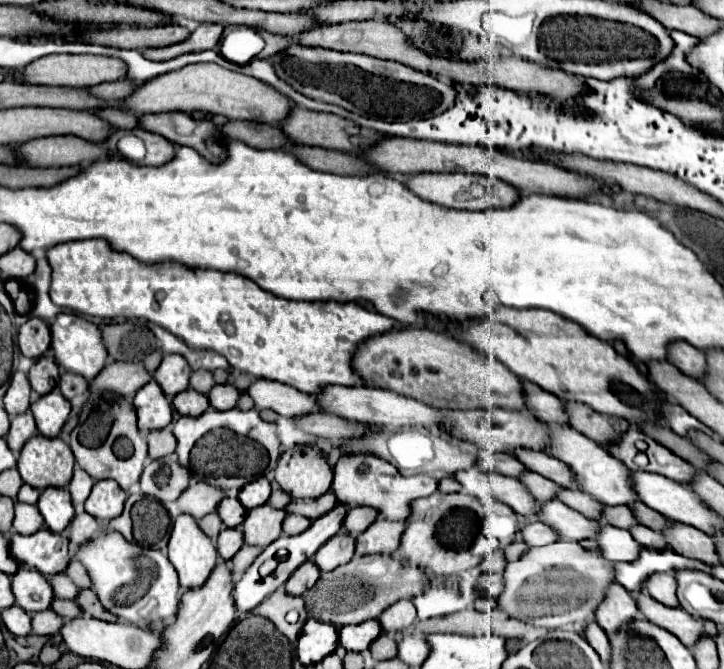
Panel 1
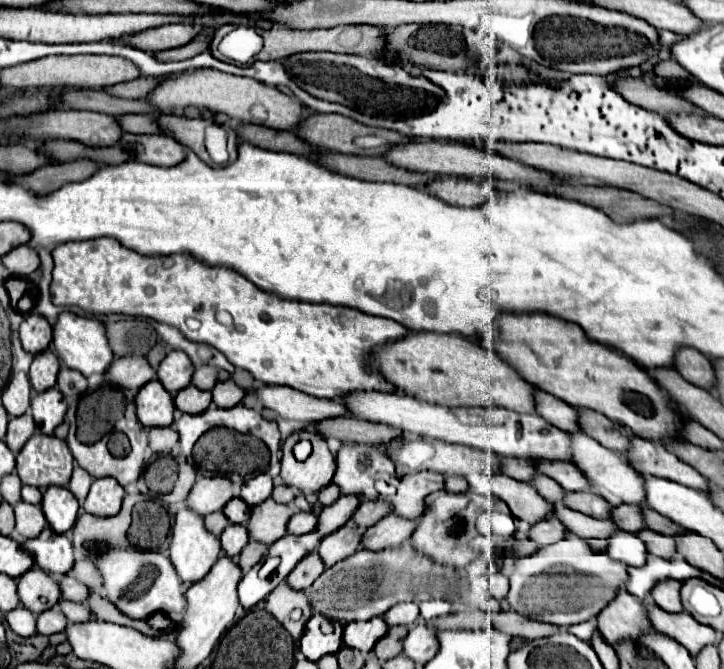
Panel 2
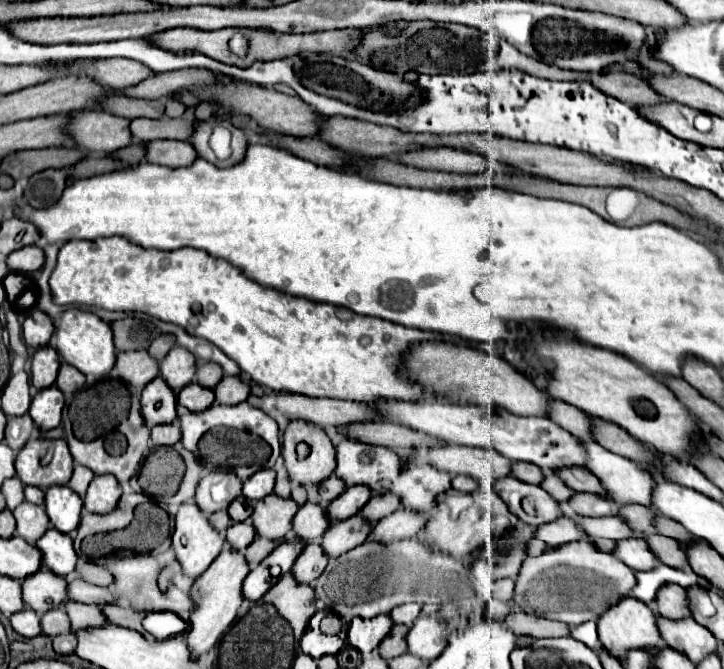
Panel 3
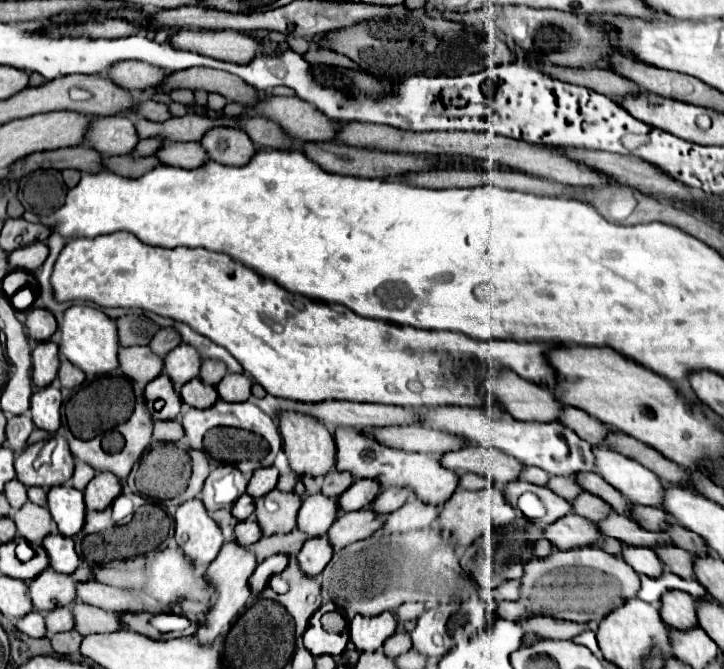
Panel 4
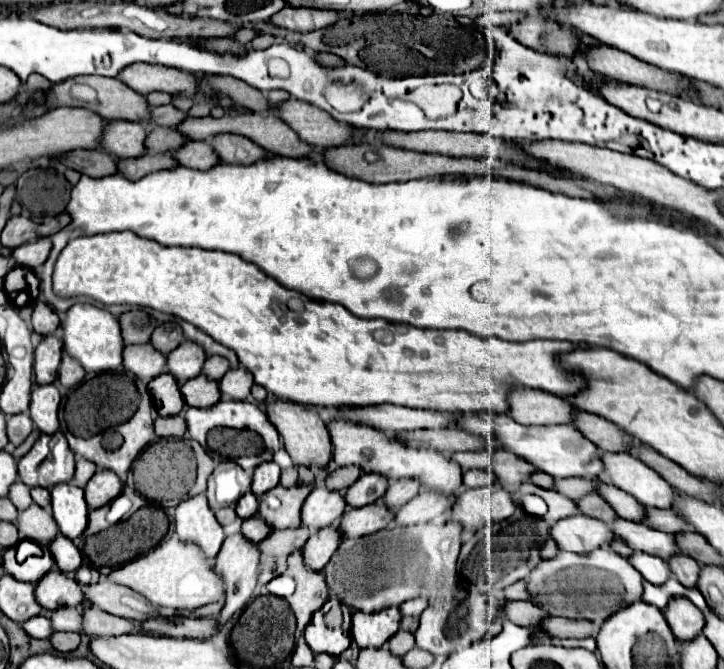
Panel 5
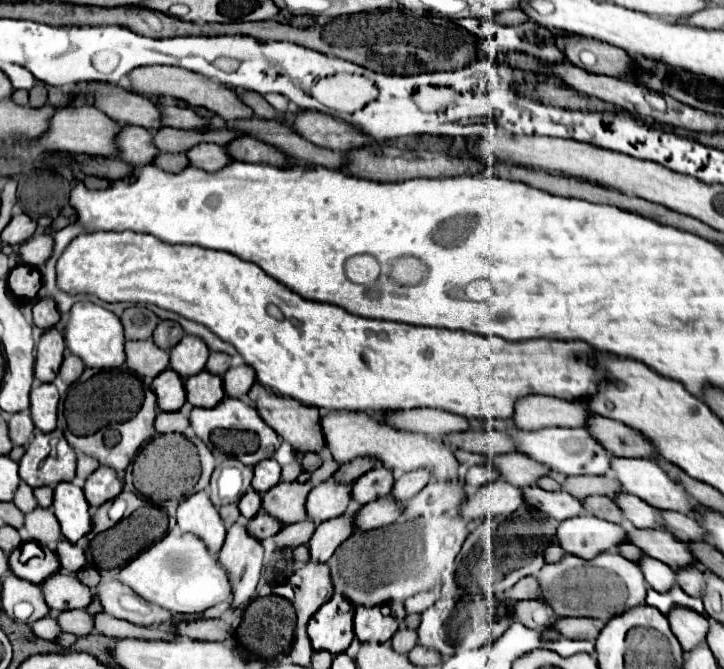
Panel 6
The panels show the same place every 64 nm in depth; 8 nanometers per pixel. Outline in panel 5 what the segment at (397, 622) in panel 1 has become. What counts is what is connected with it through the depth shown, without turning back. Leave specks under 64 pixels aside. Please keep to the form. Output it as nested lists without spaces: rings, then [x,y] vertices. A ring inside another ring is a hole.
[[[426,598],[408,600],[408,602],[404,602],[404,604],[400,606],[400,612],[402,612],[402,616],[414,616],[414,618],[418,618],[418,616],[422,614],[422,610],[426,608],[426,604],[428,604]]]

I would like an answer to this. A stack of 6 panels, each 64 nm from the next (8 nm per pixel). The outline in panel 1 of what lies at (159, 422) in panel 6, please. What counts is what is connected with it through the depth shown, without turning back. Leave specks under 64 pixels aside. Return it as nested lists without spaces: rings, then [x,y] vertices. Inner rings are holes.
[[[168,428],[156,430],[156,432],[148,432],[148,450],[150,450],[150,458],[152,460],[170,456],[176,450],[174,434]]]

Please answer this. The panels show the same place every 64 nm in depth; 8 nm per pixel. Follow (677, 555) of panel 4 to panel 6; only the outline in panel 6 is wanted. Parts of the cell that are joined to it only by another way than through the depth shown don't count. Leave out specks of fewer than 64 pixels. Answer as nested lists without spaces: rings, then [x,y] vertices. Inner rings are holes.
[[[690,566],[690,568],[674,568],[676,572],[676,580],[678,586],[690,594],[690,596],[700,596],[702,588],[704,588],[704,570],[698,566]]]

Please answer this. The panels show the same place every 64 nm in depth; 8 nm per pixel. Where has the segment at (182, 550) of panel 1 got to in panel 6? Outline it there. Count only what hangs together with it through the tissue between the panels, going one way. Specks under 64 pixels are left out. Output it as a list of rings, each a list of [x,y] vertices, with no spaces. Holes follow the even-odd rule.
[[[198,492],[178,506],[178,526],[182,532],[198,536],[214,554],[220,552],[226,538],[224,524],[206,492]]]

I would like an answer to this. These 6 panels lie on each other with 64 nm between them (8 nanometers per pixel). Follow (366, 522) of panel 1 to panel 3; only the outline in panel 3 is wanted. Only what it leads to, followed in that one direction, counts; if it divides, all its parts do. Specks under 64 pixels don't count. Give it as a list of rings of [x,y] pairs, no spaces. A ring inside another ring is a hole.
[[[382,494],[382,496],[372,496],[370,500],[368,500],[368,504],[362,508],[362,512],[360,512],[360,516],[366,516],[366,520],[370,520],[370,522],[378,522],[378,520],[382,520],[384,516],[388,516],[388,514],[392,514],[396,508],[398,508],[398,496],[394,496],[394,494]]]

